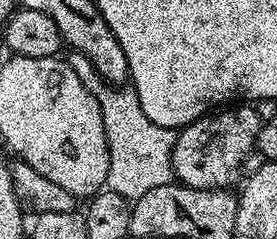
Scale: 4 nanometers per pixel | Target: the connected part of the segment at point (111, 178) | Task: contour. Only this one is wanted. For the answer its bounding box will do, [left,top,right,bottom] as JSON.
[67,51,177,202]

